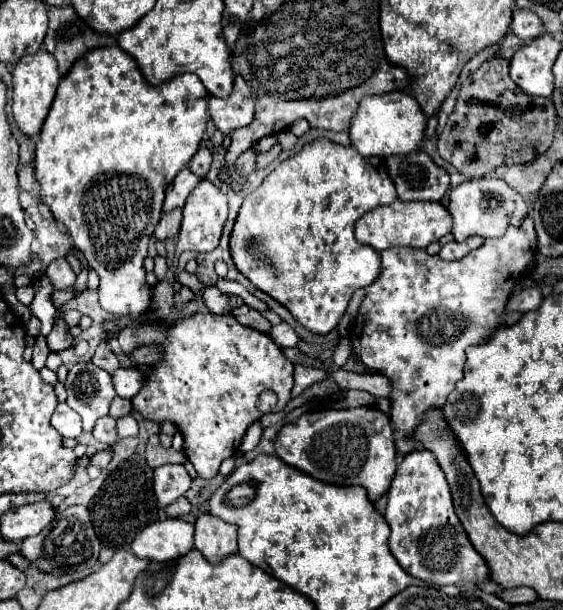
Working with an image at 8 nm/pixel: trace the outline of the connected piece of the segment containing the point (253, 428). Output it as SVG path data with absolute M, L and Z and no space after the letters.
M259 421L252 424L246 431L239 450L243 453L254 450L260 441L263 430L264 428Z

